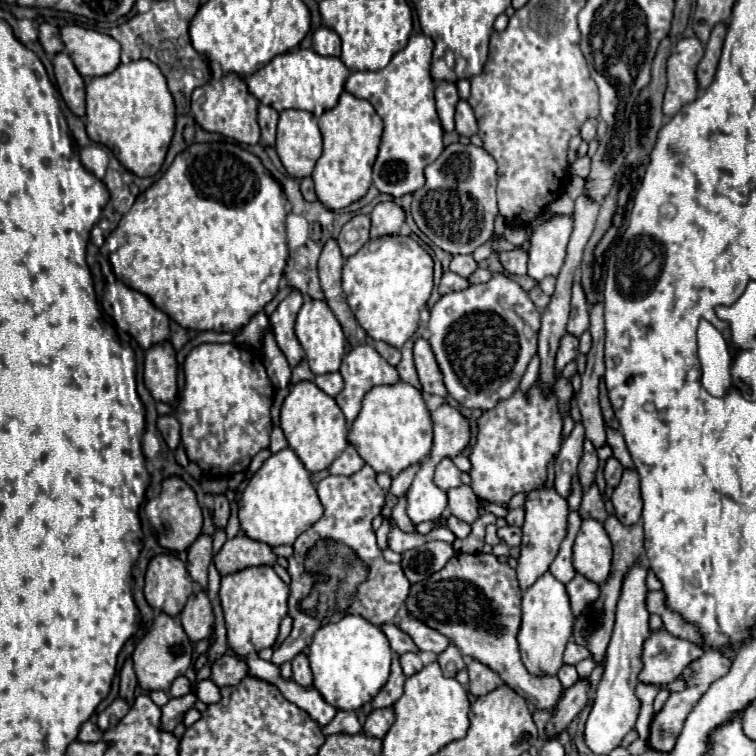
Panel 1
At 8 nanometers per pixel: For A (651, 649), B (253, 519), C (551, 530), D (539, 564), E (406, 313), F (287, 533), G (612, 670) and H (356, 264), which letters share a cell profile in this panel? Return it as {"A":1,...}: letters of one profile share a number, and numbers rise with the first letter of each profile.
{"A":1,"B":2,"C":3,"D":3,"E":4,"F":2,"G":5,"H":4}

